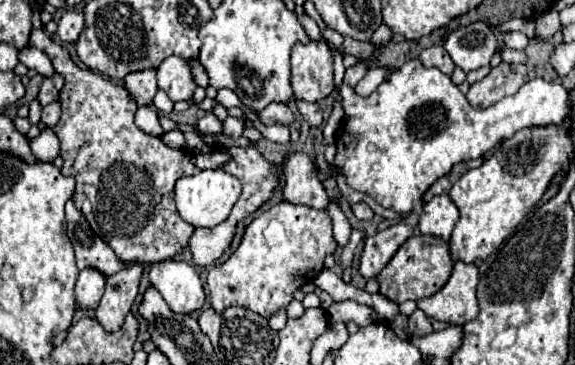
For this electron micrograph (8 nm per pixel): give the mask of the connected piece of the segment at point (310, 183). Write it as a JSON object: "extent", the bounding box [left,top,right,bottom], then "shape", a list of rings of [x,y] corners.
{"extent":[283,152,331,210],"shape":[[[291,152],[283,162],[283,200],[315,210],[327,210],[331,198],[321,184],[315,164],[303,152]]]}

